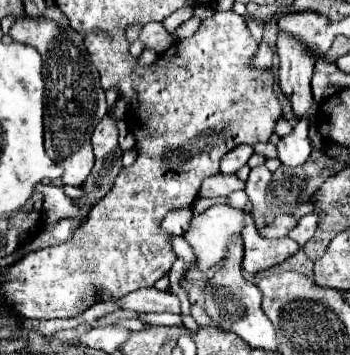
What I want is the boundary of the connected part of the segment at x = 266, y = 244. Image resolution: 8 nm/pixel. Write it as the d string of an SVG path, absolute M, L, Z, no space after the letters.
M241 209L245 215L245 231L243 231L243 241L245 241L245 255L243 255L243 269L249 273L259 273L265 269L271 269L273 265L283 263L291 255L299 251L299 245L289 239L263 239L257 235L253 227L251 213L247 209Z

